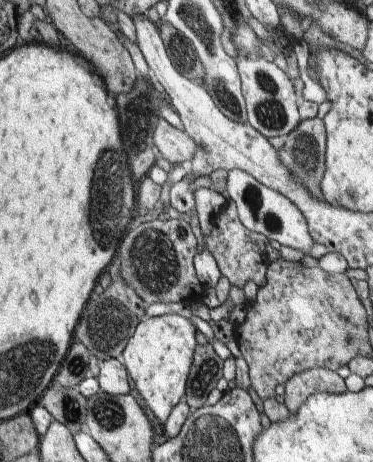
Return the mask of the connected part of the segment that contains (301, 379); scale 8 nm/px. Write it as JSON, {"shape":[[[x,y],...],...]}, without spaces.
{"shape":[[[314,367],[296,373],[285,383],[285,406],[294,415],[302,403],[314,393],[340,394],[347,391],[345,380],[330,369]]]}

